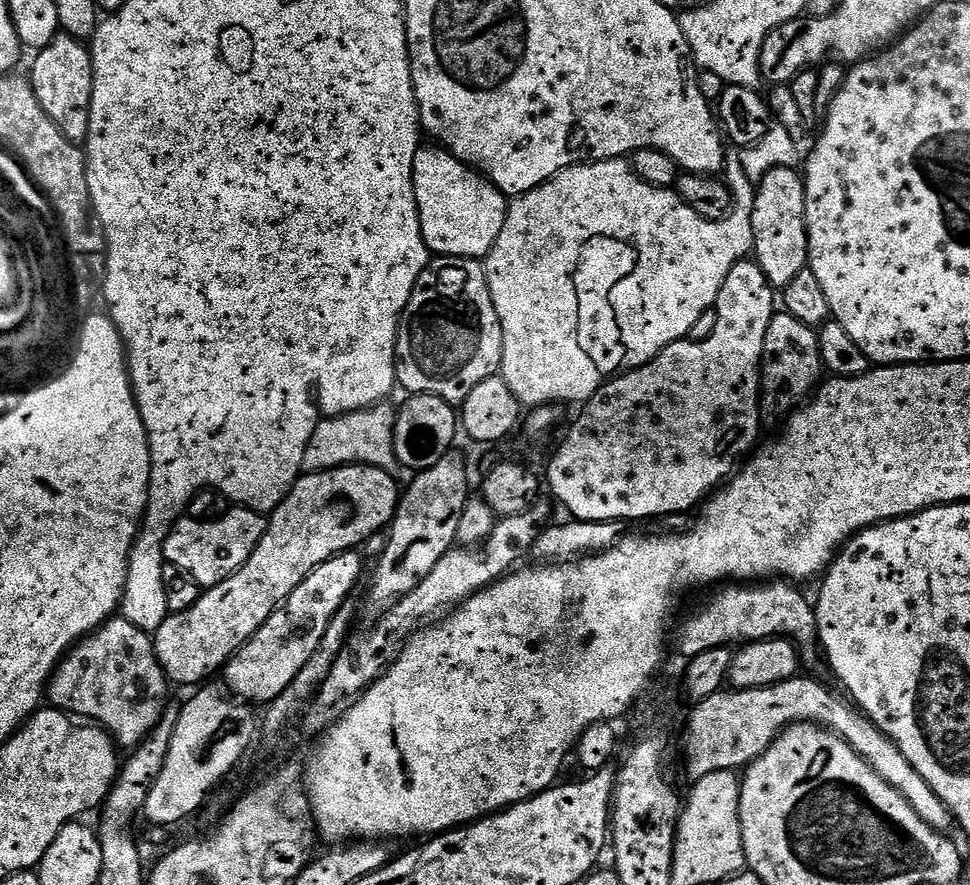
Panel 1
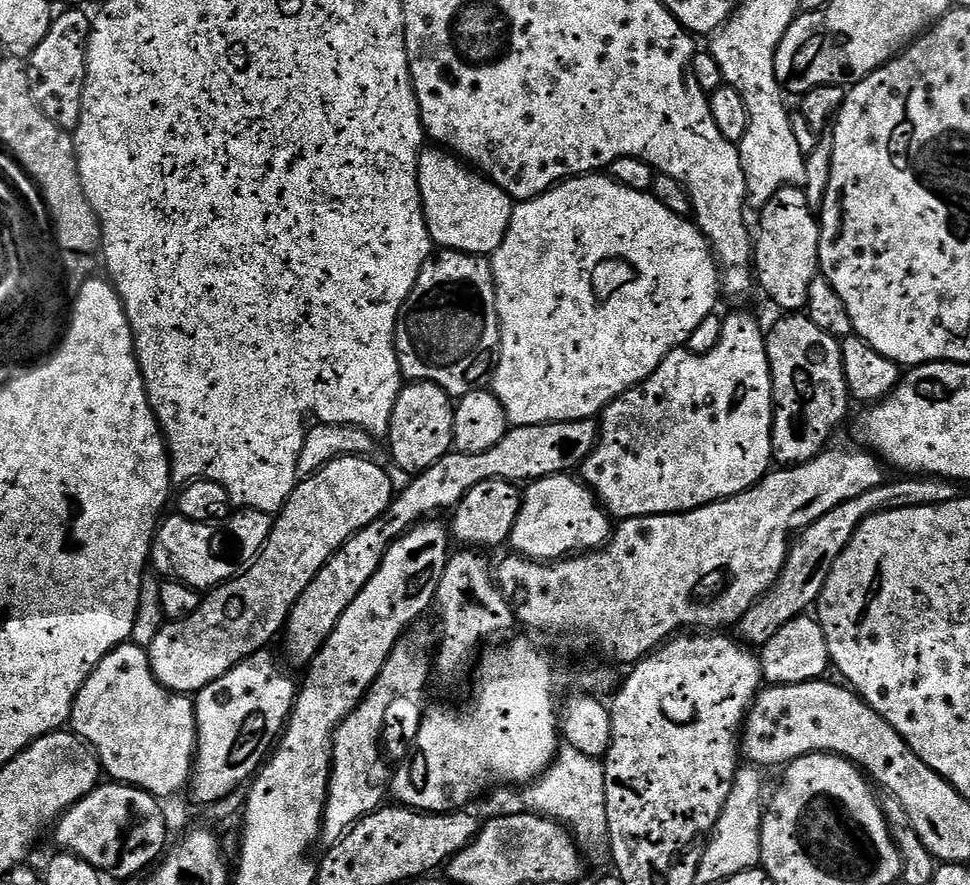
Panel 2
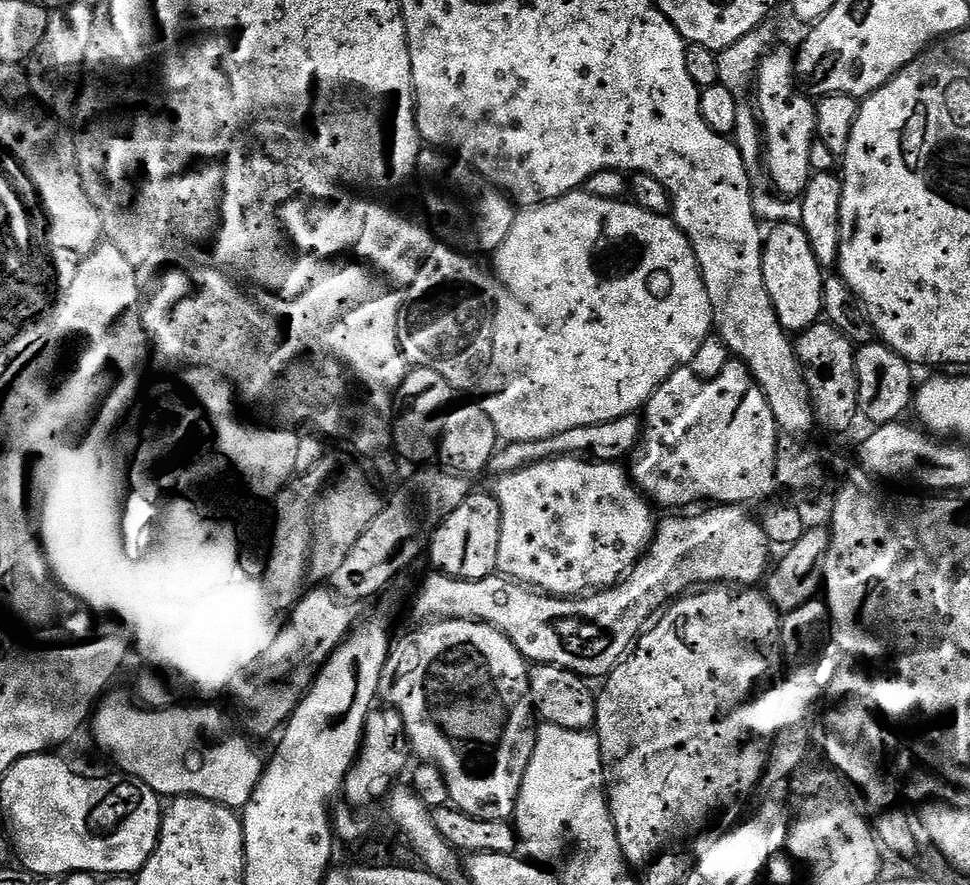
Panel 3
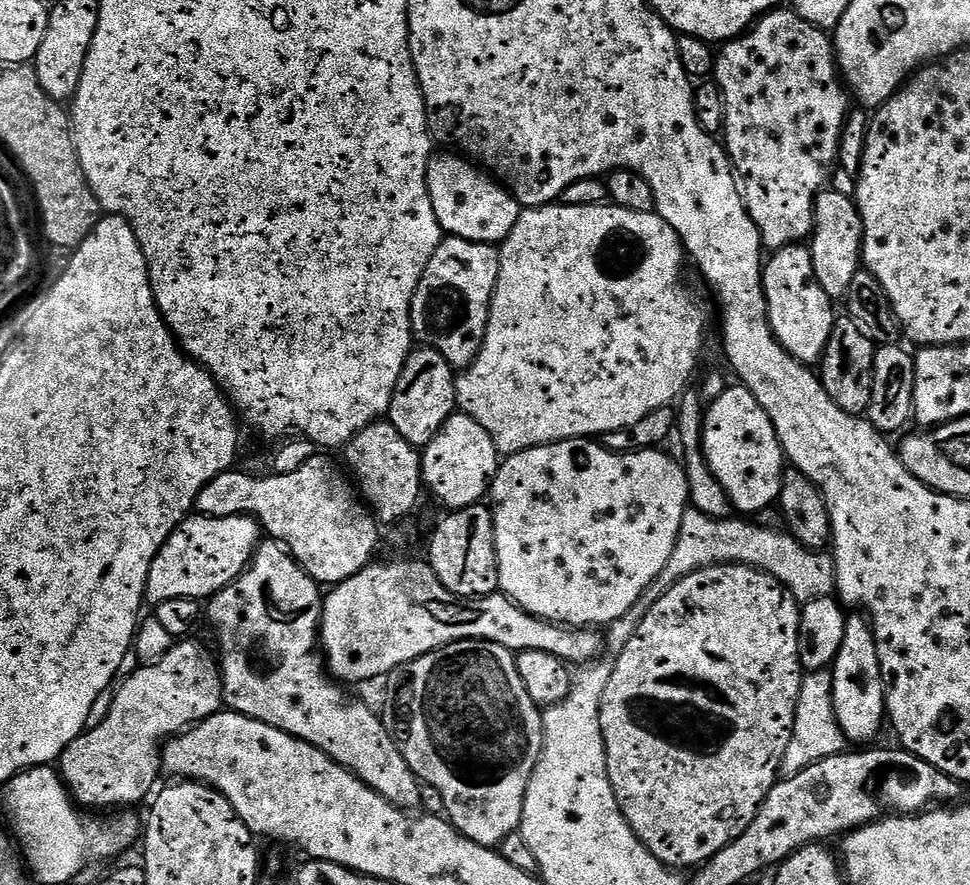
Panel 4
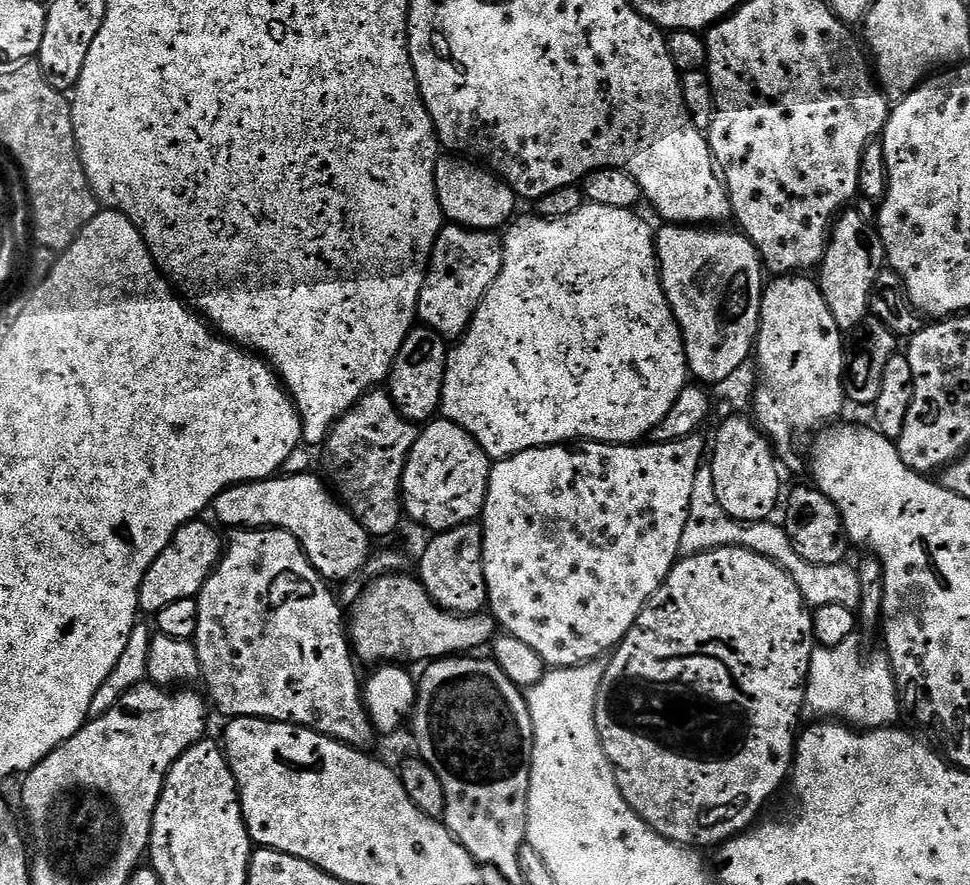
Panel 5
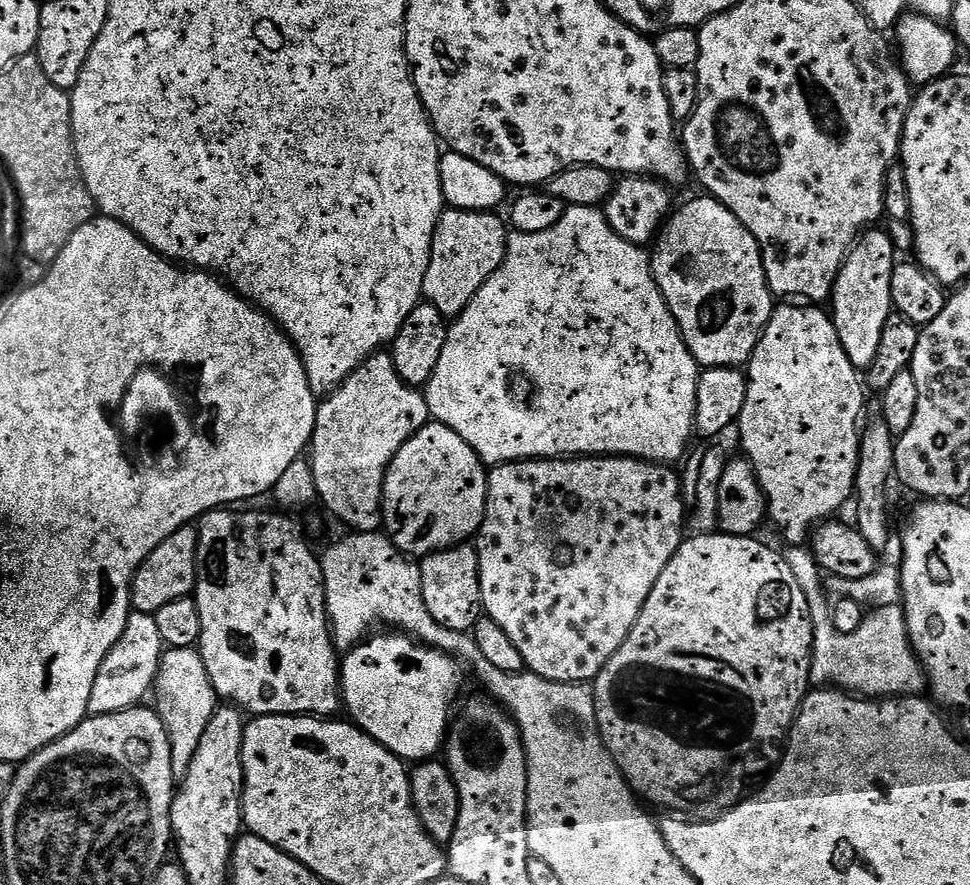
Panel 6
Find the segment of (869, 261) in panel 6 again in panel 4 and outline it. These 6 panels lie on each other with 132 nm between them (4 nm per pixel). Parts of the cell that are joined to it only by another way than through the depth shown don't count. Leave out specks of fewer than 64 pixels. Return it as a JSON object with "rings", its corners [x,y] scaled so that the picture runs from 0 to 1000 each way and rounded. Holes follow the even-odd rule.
{"rings":[[[852,212],[841,221],[838,240],[840,251],[835,279],[839,310],[855,337],[866,341],[873,336],[876,319],[880,319],[880,310],[889,303],[891,256],[888,253],[887,238],[879,225]]]}

